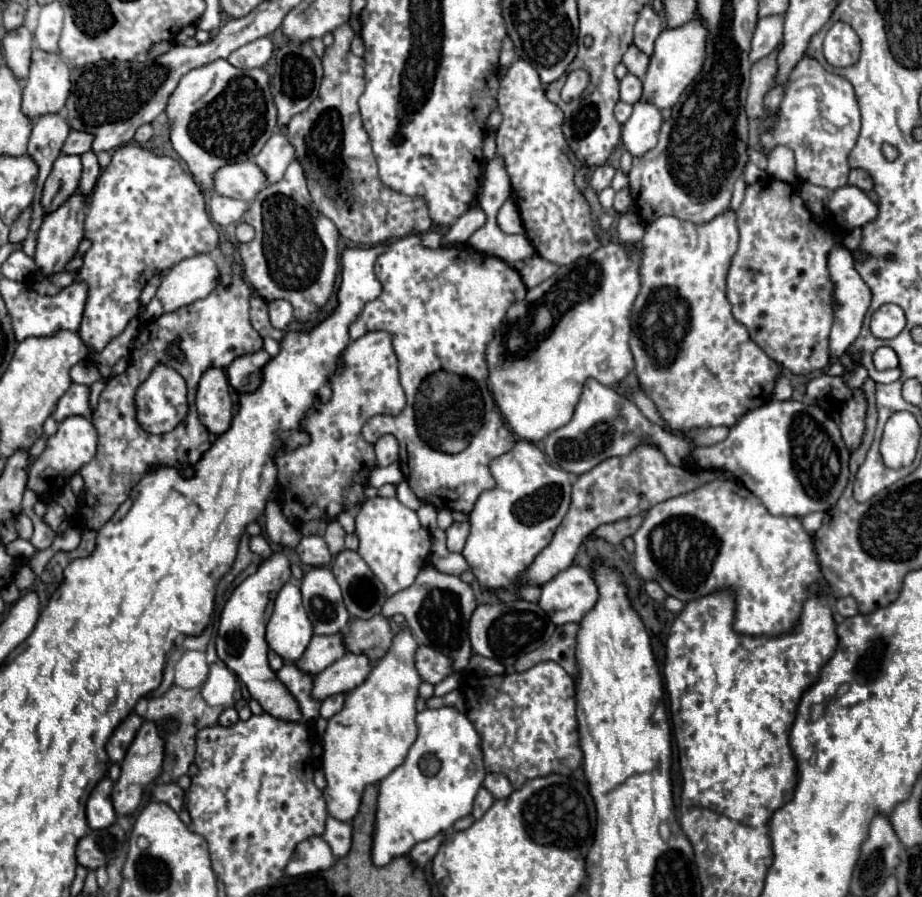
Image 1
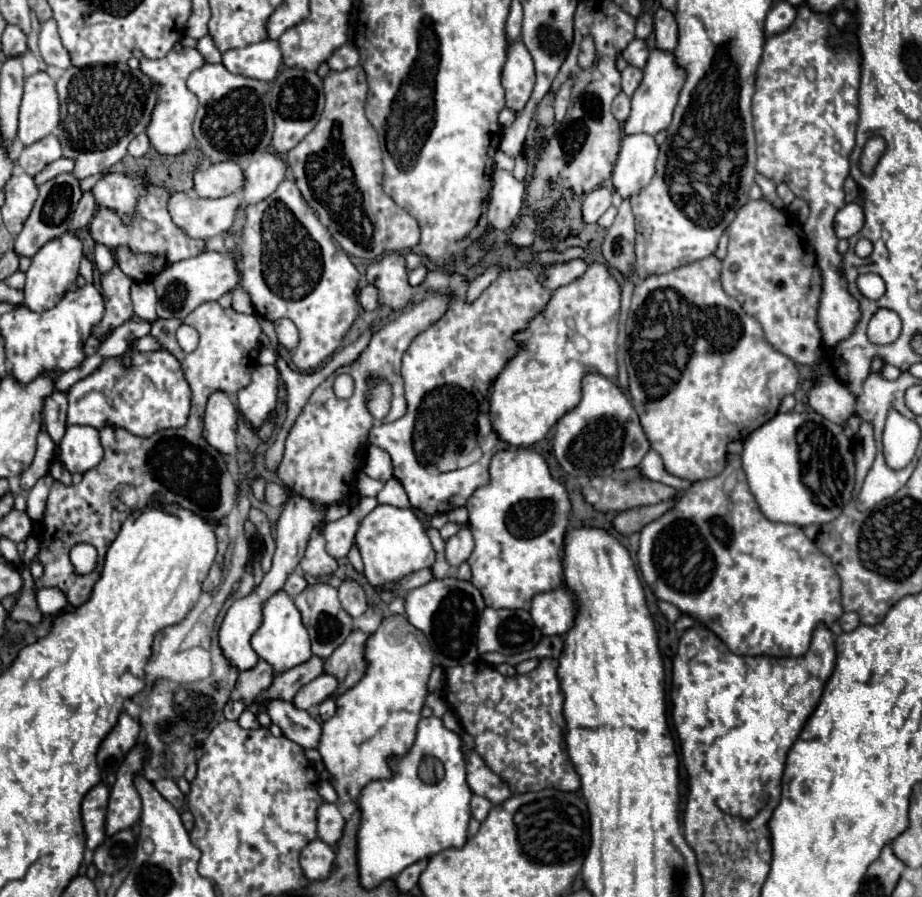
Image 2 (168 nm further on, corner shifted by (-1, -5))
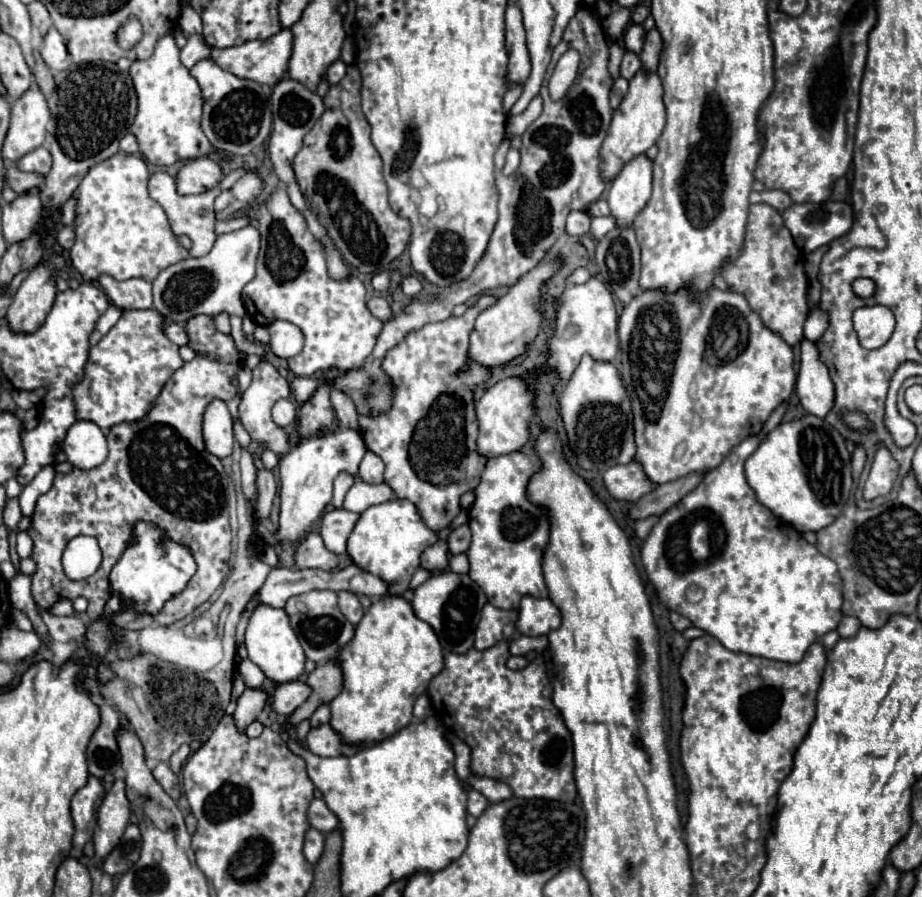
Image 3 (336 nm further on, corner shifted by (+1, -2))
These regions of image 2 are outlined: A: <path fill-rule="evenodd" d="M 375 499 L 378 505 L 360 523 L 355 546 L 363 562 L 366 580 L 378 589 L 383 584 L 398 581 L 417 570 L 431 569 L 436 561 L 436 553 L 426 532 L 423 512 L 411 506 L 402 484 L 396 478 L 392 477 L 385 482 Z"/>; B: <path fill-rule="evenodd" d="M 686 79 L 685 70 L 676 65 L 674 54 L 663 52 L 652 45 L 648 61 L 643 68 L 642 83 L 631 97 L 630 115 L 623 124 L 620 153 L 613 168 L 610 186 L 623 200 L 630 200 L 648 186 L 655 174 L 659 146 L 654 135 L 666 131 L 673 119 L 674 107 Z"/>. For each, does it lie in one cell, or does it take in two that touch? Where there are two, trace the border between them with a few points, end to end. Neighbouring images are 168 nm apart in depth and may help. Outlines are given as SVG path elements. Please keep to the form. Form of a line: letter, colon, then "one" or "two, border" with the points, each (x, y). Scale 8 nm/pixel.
A: two, border (378, 505), (388, 504), (408, 507), (422, 518)
B: two, border (624, 134), (643, 132), (653, 137)

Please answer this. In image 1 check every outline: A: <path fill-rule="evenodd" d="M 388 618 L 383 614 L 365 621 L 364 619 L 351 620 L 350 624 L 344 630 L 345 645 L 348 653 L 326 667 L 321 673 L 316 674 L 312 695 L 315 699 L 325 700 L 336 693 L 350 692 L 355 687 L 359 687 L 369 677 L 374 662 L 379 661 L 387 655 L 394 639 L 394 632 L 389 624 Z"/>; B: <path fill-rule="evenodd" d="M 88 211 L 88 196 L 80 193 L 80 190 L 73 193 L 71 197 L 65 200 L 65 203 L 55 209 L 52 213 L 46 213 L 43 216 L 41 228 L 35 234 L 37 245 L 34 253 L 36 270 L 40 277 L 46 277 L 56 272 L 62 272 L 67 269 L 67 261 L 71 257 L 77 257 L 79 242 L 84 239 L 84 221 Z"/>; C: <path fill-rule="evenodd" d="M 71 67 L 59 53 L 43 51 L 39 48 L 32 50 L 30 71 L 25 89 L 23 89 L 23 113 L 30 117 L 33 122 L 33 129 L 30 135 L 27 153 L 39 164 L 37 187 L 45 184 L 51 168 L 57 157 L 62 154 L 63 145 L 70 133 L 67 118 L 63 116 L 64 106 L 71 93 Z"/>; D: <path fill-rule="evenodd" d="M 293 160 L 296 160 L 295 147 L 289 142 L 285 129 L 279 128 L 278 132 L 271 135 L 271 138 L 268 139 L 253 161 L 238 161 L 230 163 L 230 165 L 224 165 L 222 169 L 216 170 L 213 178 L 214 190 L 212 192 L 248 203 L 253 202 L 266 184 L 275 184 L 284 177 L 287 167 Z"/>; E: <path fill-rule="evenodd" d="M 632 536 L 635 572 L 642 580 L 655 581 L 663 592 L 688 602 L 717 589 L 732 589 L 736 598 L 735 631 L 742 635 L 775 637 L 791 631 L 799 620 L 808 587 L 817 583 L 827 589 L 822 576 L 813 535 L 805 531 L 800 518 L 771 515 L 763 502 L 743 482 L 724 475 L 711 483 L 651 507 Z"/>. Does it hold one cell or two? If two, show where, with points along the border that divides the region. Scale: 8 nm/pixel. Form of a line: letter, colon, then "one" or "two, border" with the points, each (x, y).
A: two, border (348, 652), (362, 652), (373, 662)
B: one
C: two, border (62, 113), (59, 111), (49, 112), (41, 115), (34, 122)
D: two, border (253, 160), (264, 173), (268, 183)
E: one

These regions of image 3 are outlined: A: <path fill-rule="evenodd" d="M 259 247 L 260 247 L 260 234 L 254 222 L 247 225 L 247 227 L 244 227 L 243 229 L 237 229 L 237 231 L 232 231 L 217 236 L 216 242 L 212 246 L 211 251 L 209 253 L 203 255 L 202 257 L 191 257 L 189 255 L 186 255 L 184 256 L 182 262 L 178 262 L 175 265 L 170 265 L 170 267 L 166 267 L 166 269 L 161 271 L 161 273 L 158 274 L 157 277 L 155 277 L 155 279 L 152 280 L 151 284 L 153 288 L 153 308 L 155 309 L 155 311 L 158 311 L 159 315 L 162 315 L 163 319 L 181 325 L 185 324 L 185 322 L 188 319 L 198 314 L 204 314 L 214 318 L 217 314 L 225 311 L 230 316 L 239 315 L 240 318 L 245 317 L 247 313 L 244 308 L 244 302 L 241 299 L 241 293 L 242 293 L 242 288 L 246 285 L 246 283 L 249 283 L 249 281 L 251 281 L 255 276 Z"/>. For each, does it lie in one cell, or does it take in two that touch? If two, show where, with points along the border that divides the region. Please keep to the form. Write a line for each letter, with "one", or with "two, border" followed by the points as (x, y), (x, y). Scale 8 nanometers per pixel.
A: one

